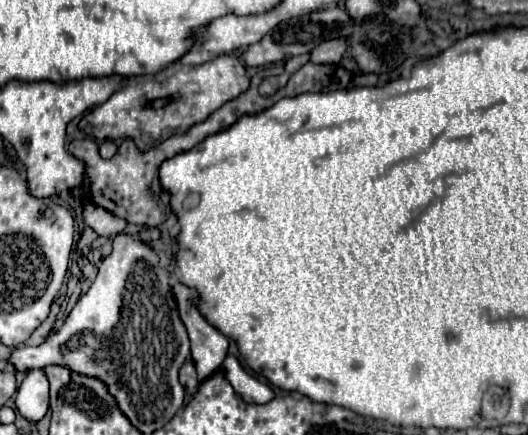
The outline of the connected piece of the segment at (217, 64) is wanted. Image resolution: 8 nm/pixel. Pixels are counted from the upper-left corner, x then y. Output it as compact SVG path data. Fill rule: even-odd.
M224 54L188 72L176 72L166 80L152 80L152 82L138 80L136 84L120 92L114 92L104 104L96 106L86 118L80 120L80 128L86 134L92 134L98 144L102 144L104 140L134 138L138 134L146 134L152 140L160 140L164 130L170 130L174 134L184 134L194 124L204 122L212 112L222 108L226 102L244 94L248 88L250 88L250 78L246 74L244 62L240 62L232 54ZM162 96L170 96L174 102L170 102L160 110L146 106L148 100Z

